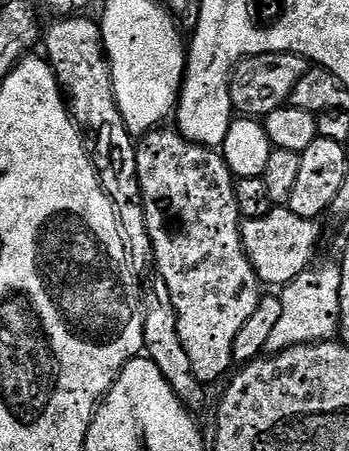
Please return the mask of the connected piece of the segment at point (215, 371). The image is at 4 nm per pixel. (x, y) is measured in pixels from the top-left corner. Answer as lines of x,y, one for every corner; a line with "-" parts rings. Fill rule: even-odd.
176,128
165,129
150,130
137,142
137,175
157,270
167,280
171,302
175,304
179,340
183,340
183,348
191,359
191,369
197,379
212,384
230,373
229,366
234,365
235,336
239,336
243,324
247,324
255,308
259,308
263,283
241,239
243,219
235,198
235,176
229,171
224,157
216,149
192,142

